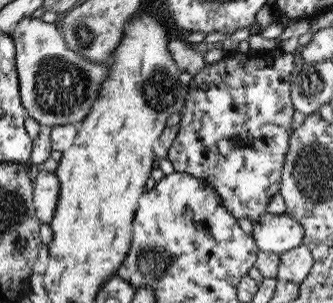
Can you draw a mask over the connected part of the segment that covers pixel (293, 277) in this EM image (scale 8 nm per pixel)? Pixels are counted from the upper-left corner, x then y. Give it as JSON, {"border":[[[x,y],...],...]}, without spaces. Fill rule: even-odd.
{"border":[[[306,246],[291,248],[280,255],[277,280],[294,282],[299,286],[308,277],[313,262],[311,250]]]}

